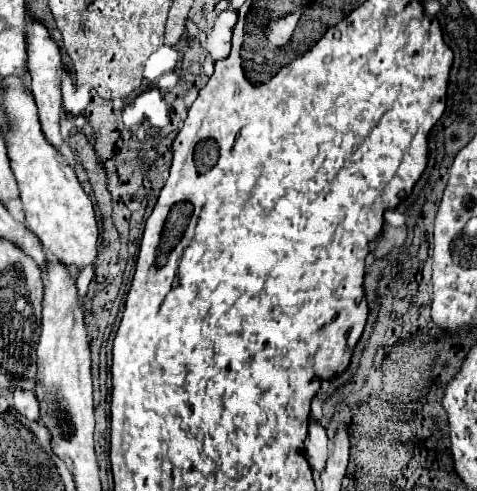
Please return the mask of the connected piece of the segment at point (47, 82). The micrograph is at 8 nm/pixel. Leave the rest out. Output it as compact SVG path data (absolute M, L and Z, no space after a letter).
M29 22L29 72L31 72L31 92L39 108L39 122L45 138L51 146L59 148L63 144L61 136L61 114L63 114L63 96L61 96L61 54L59 46L49 38L47 30L39 22Z

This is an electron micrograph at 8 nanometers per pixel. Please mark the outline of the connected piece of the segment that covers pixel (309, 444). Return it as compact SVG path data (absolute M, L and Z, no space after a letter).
M311 420L309 422L309 436L305 440L305 450L307 450L307 460L313 470L323 472L325 462L327 462L327 452L329 452L327 442L329 440L327 440L325 428L319 422Z

